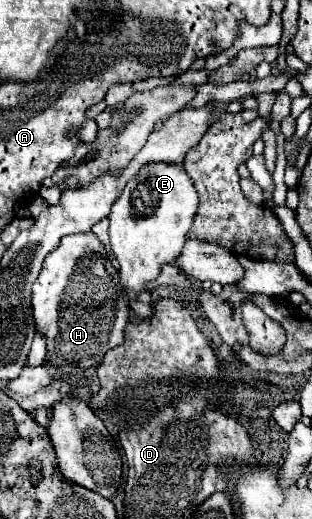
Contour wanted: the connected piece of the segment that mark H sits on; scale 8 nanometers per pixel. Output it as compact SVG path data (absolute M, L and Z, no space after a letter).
M86 232L64 236L60 246L46 256L42 272L32 286L32 312L36 332L40 332L46 338L44 366L54 368L62 378L76 376L80 370L98 366L108 350L124 342L124 328L130 312L128 300L122 292L122 286L118 284L118 272L110 264L106 250L102 242L96 238L96 234Z

